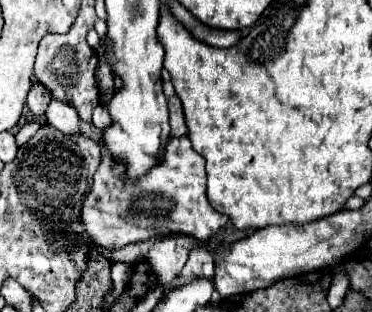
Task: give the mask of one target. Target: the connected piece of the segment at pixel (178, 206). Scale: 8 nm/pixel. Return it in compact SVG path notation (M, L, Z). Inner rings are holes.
M187 134L169 138L161 164L139 180L125 178L123 166L117 164L105 148L101 148L101 154L103 162L93 176L93 188L87 194L79 216L79 222L97 246L119 250L131 242L147 240L155 232L189 234L197 240L205 240L229 222L229 218L217 214L207 200L205 158L193 150Z

